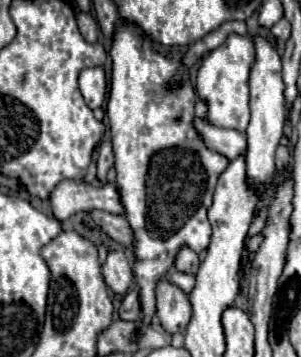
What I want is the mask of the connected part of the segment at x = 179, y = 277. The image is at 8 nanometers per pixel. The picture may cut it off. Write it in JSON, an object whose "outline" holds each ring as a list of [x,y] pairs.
{"outline":[[[171,272],[169,274],[169,280],[173,282],[173,284],[177,284],[185,294],[189,294],[191,290],[193,290],[193,284],[195,284],[195,276],[193,274],[185,274],[185,272]]]}

